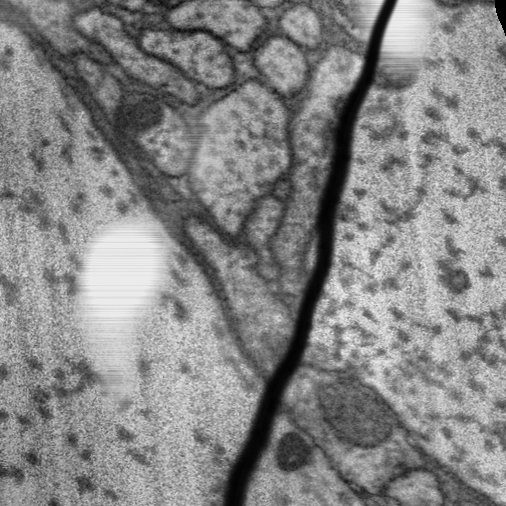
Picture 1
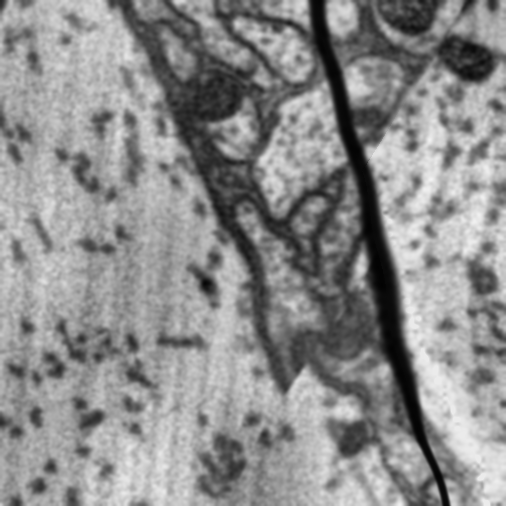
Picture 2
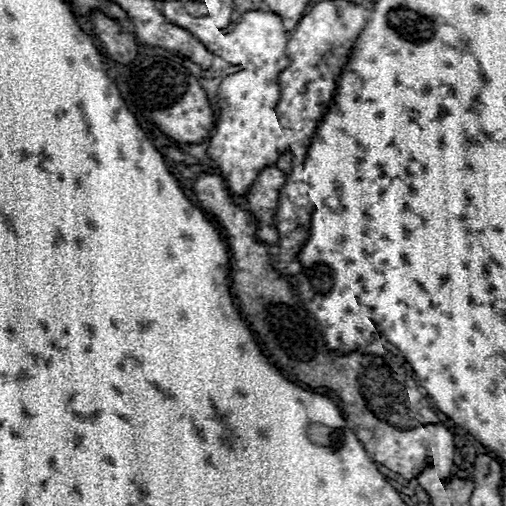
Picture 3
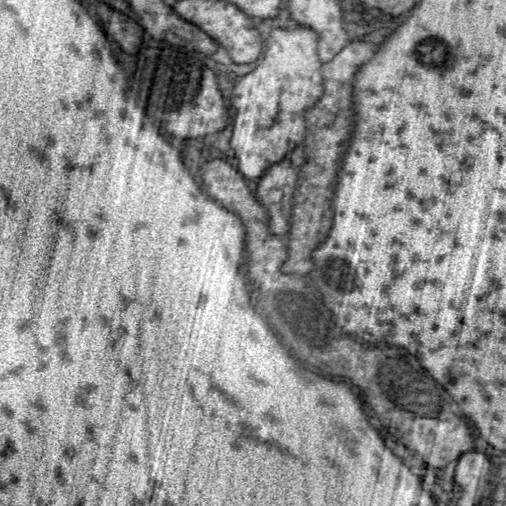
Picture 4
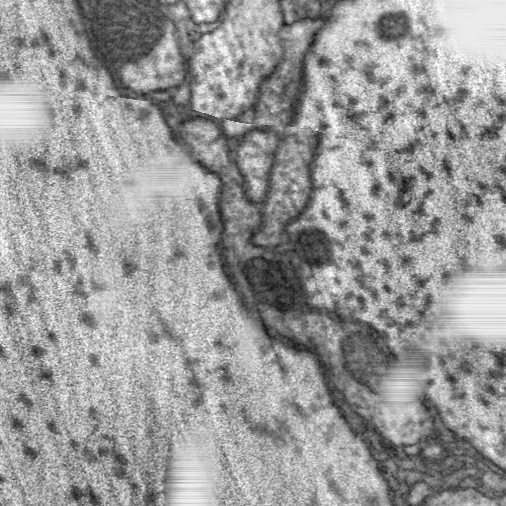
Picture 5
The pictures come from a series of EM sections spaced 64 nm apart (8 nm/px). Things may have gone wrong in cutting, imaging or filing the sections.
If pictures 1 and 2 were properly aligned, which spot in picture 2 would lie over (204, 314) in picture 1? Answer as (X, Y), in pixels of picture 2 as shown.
(236, 305)

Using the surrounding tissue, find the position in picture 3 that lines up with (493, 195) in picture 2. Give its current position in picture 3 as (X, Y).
(467, 154)

